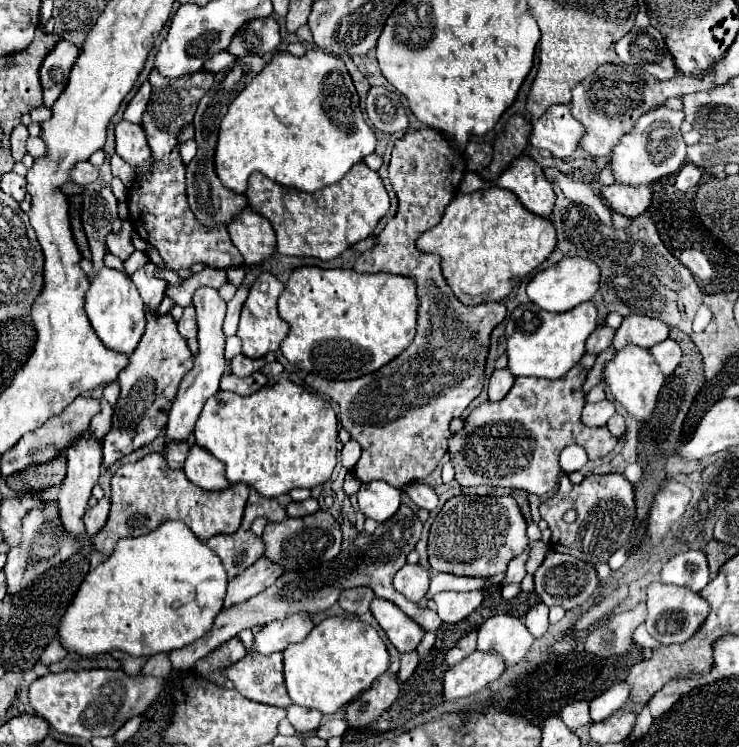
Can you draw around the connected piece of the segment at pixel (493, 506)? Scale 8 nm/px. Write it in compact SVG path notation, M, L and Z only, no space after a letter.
M453 496L439 510L429 532L429 564L435 572L491 578L507 570L509 560L527 546L527 524L511 496Z

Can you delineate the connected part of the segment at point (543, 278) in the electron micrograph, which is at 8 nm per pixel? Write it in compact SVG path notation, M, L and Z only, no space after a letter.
M565 258L559 264L537 272L527 286L527 294L543 310L567 312L567 310L571 310L571 308L579 306L581 302L587 302L595 296L595 292L599 290L599 278L601 278L601 270L593 260Z

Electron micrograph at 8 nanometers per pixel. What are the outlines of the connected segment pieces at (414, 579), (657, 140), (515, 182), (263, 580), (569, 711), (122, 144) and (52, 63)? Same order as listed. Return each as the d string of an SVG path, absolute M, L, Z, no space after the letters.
M405 564L393 578L393 586L411 602L419 602L429 590L429 572L419 564Z
M657 106L649 112L645 112L631 132L627 132L619 144L613 148L613 154L609 162L613 164L615 182L629 184L629 186L641 186L651 184L659 180L661 176L677 172L687 158L687 144L681 134L681 122L685 118L683 110L671 110L667 106Z
M529 156L517 158L497 178L497 186L511 190L529 212L549 220L553 218L553 206L555 206L553 186L543 176L541 166L533 162Z
M265 556L259 558L259 562L253 564L249 570L245 570L245 574L239 574L237 578L229 580L227 596L225 596L225 606L243 602L243 600L263 592L265 588L275 584L275 580L281 574L283 574L283 568L279 564L271 562Z
M581 700L581 702L569 704L569 706L561 712L561 720L563 720L565 726L569 726L571 730L577 730L577 728L589 724L589 722L591 722L591 716L589 716L589 702Z
M121 120L115 126L115 138L117 138L117 154L127 164L137 168L141 174L149 174L153 166L153 156L143 128Z
M61 40L55 50L49 52L45 62L41 64L41 86L43 86L43 104L47 108L53 106L55 98L63 92L69 80L69 72L73 62L79 56L79 48L73 42Z

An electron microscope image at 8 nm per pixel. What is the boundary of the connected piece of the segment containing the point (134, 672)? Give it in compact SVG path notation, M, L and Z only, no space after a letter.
M113 652L113 658L119 660L121 670L129 676L139 676L141 668L145 666L147 658L129 658L129 654L121 654L121 652Z

